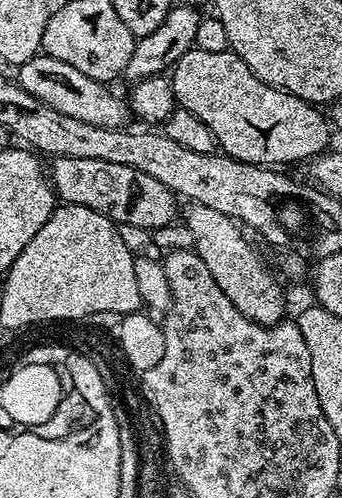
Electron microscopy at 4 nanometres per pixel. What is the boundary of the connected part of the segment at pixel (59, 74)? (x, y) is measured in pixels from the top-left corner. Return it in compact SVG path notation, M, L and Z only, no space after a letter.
M39 53L33 55L26 63L17 64L16 82L36 101L44 101L56 113L65 113L68 117L76 117L76 121L88 121L88 125L100 125L104 129L126 129L131 126L130 105L125 98L113 95L107 84L96 81L80 69L68 65L64 61L56 61L56 57Z

